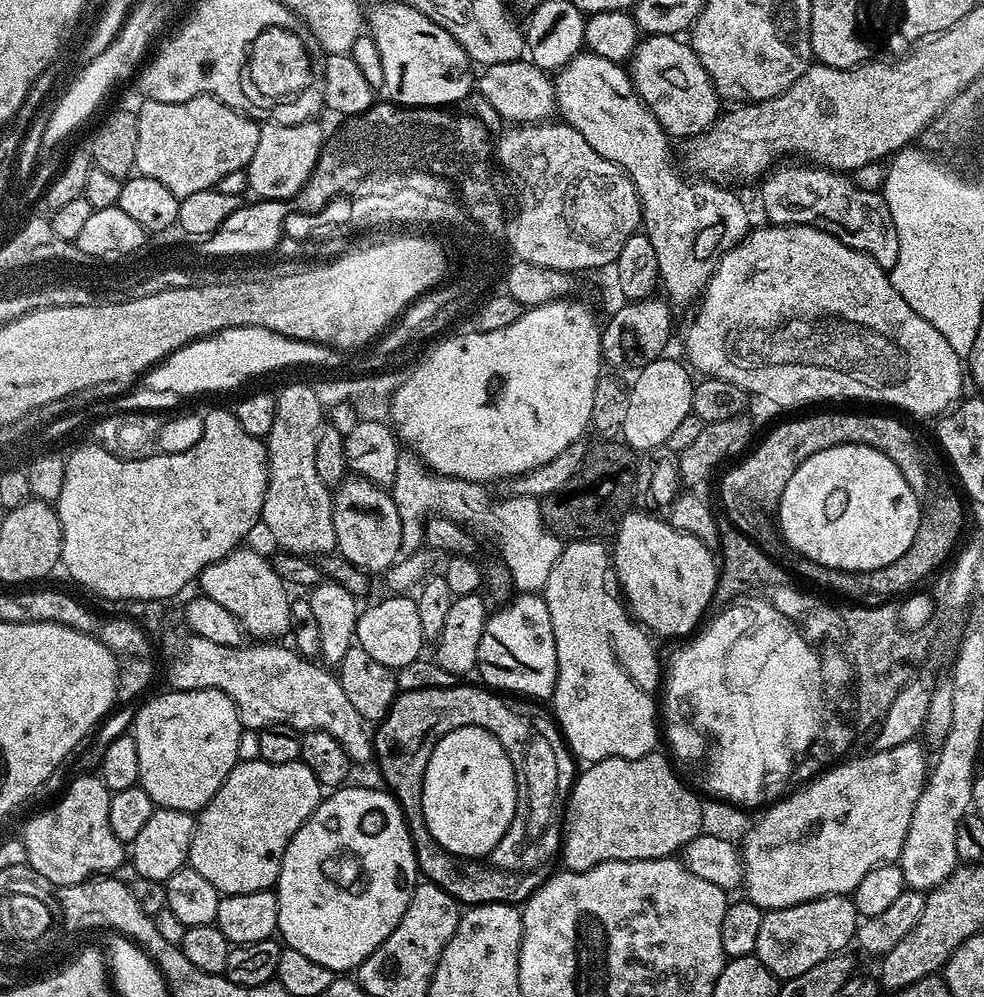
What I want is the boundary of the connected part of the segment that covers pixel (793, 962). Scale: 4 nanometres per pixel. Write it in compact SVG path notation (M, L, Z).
M847 895L823 896L789 908L774 908L764 913L762 927L758 929L758 946L754 955L772 971L773 976L781 981L789 980L798 974L806 974L806 970L810 970L810 966L818 966L818 962L843 953L844 947L853 943L857 927L858 913L854 902Z

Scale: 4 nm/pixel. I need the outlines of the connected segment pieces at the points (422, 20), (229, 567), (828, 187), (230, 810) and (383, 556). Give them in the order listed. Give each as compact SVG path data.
M403 2L376 4L369 12L367 9L366 24L382 58L383 95L393 103L450 106L446 104L462 99L471 88L473 91L473 65L464 47L438 22L426 18L426 14Z
M249 546L235 548L226 558L206 566L198 577L199 591L232 612L254 638L280 638L292 627L289 585L276 572L276 565Z
M792 162L777 163L763 177L764 185L760 188L760 204L764 207L765 214L768 215L767 223L809 224L812 228L820 228L824 232L829 232L834 238L846 242L846 246L874 258L878 266L891 270L898 262L898 230L894 226L894 218L886 206L883 195L880 192L862 190L851 175L838 172L835 168L809 166L804 162L788 163Z
M262 759L240 760L232 767L211 802L205 804L195 817L187 863L225 896L269 891L280 876L282 858L290 838L294 838L312 811L319 808L321 799L322 785L318 778L314 778L314 770L301 759L285 764Z
M357 474L345 479L332 497L332 517L336 547L347 563L369 574L383 574L400 559L402 518L398 518L398 506L387 487Z

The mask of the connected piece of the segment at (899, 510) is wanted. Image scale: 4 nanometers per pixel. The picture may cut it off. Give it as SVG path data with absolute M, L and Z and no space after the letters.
M843 444L842 446L834 446L830 450L822 450L818 454L814 454L810 458L806 458L806 462L802 462L802 466L798 466L798 470L794 470L794 474L790 478L790 482L786 482L786 490L780 499L780 510L778 513L778 531L785 544L793 553L796 552L802 556L805 561L815 561L824 568L837 569L864 569L866 571L878 570L879 567L890 565L895 559L902 557L906 550L910 549L911 544L915 540L916 531L919 528L922 504L916 496L917 489L910 483L909 477L900 473L900 468L891 460L892 456L887 452L879 452L870 446L862 446L861 444Z

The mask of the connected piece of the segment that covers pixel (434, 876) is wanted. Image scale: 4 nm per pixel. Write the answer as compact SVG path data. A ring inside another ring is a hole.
M430 830L424 832L424 840L420 836L412 839L412 849L416 851L416 867L419 875L429 884L436 884L442 890L446 890L461 906L473 904L514 904L523 905L524 901L532 895L533 885L528 885L527 879L519 875L501 871L495 866L478 868L472 866L468 869L452 868L454 857L452 853L444 851L430 834Z

